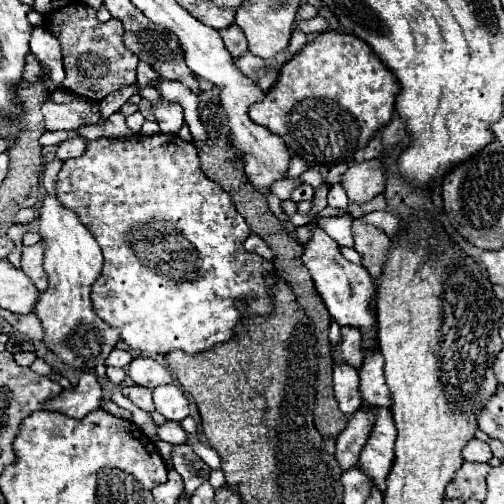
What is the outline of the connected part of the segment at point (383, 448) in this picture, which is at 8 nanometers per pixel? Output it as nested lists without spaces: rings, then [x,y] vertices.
[[[375,408],[375,422],[371,434],[367,438],[365,448],[359,456],[359,466],[377,480],[377,488],[385,490],[385,476],[389,474],[393,462],[393,440],[397,432],[393,432],[393,418],[389,416],[387,408]]]

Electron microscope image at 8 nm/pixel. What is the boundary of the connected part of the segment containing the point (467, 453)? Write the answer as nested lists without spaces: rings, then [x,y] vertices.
[[[471,440],[465,448],[463,448],[463,458],[467,462],[489,462],[491,458],[491,448],[489,444],[481,442],[481,440]]]

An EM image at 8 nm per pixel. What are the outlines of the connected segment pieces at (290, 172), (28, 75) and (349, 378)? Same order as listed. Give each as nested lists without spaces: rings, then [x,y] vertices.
[[[293,156],[291,160],[289,160],[289,166],[287,166],[287,172],[285,172],[285,178],[297,178],[301,172],[305,172],[309,166],[301,160],[301,158],[297,158],[297,156]]]
[[[28,54],[25,58],[25,80],[38,80],[43,76],[43,68],[33,54]]]
[[[335,366],[333,390],[337,404],[345,414],[355,414],[361,408],[363,402],[359,396],[359,376],[355,368]]]

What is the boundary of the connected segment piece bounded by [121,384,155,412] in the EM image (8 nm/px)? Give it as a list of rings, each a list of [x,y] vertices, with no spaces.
[[[131,384],[131,386],[125,386],[121,388],[123,396],[127,396],[135,406],[139,406],[141,410],[145,412],[153,412],[153,400],[151,400],[151,390],[145,388],[145,386],[137,386],[137,384]]]

